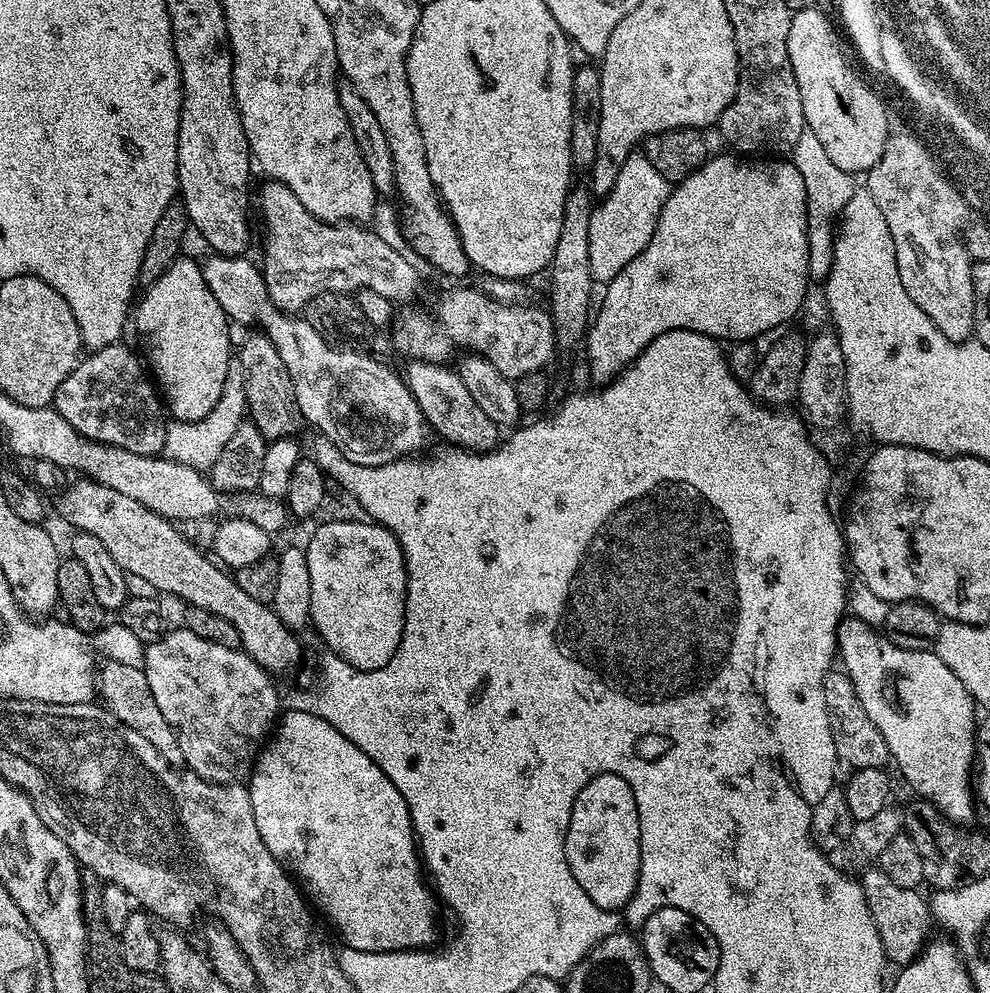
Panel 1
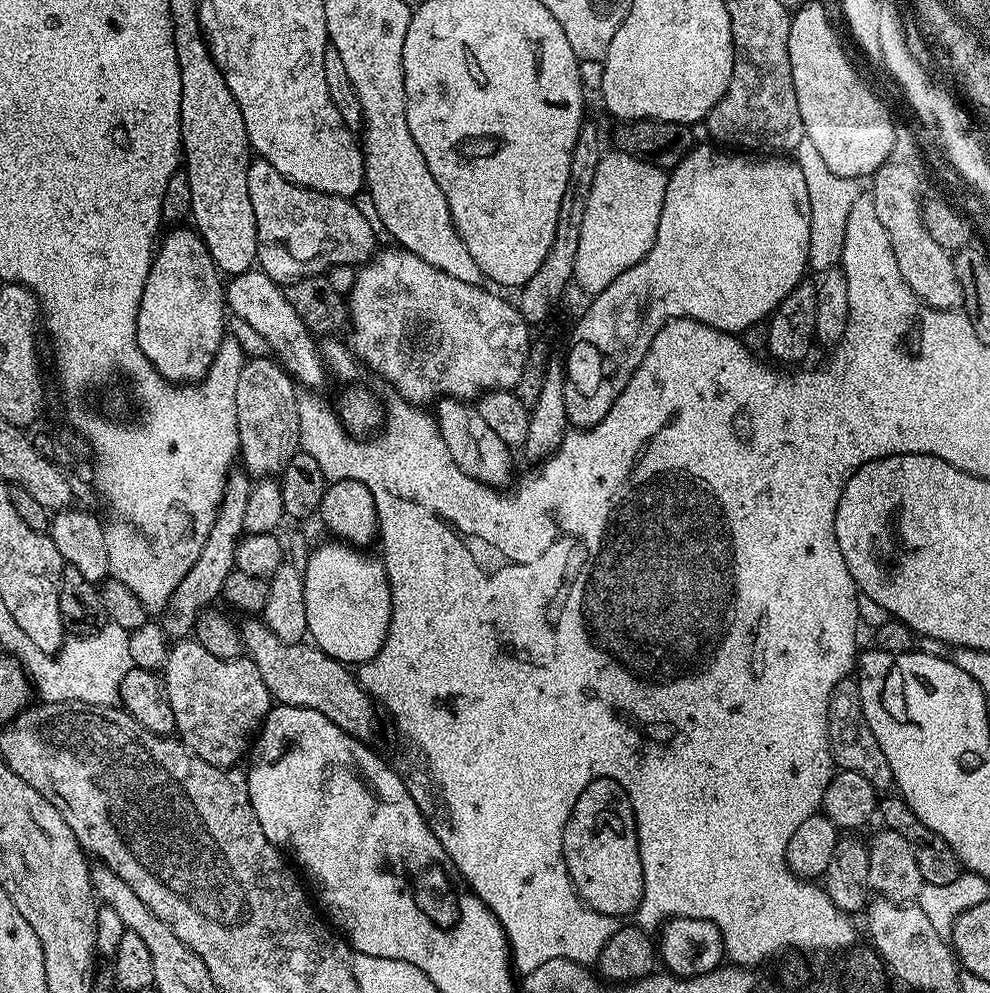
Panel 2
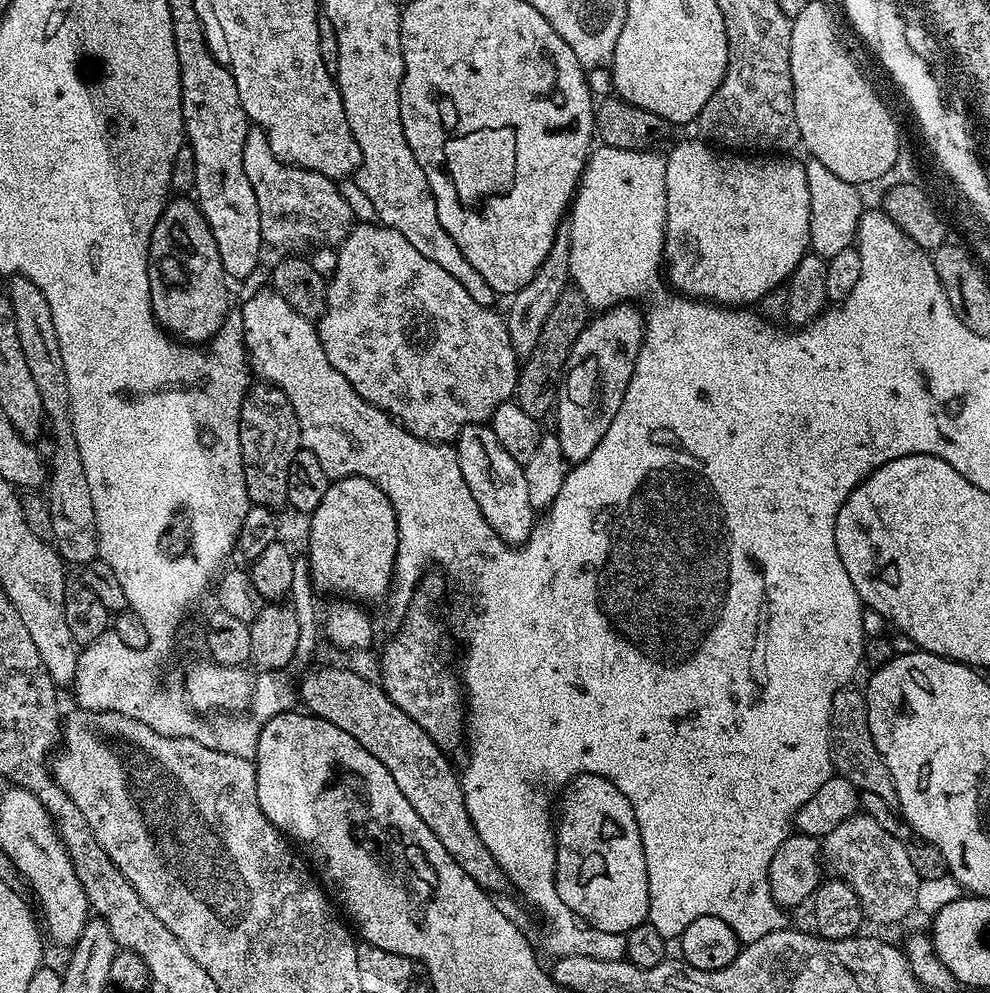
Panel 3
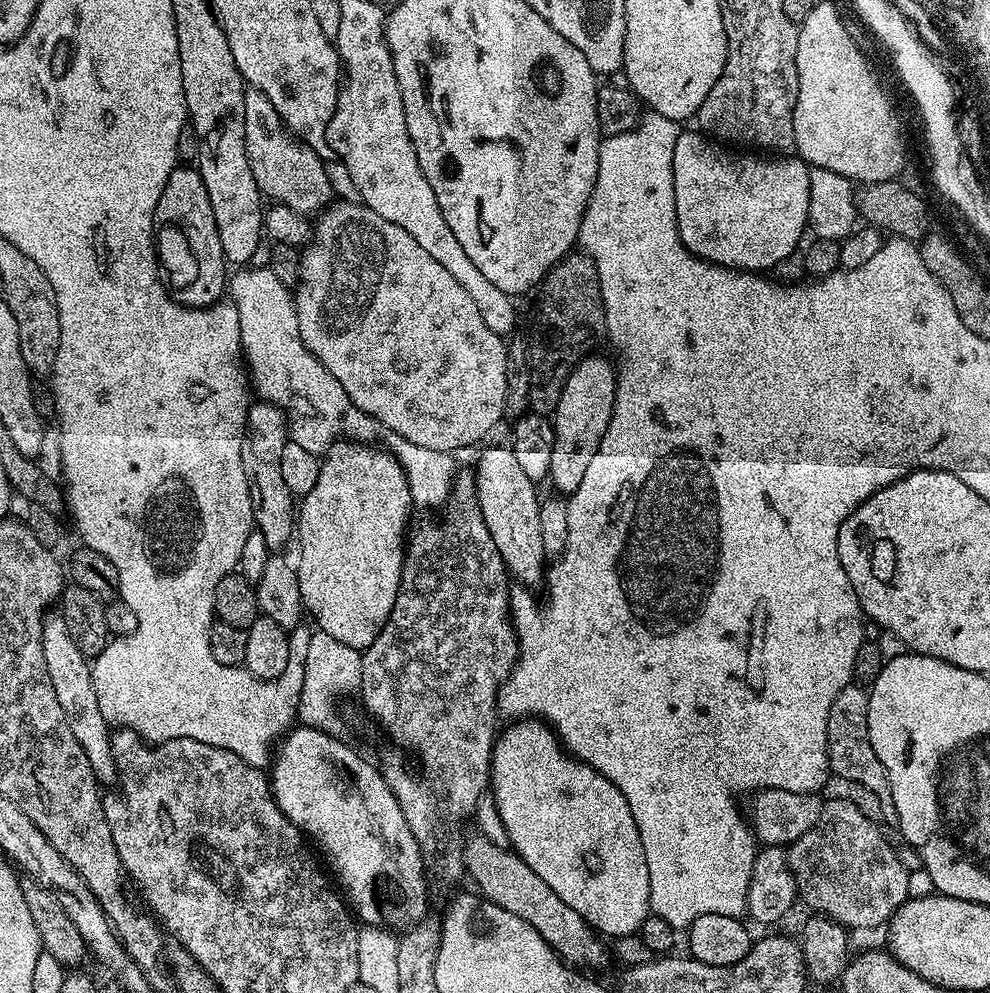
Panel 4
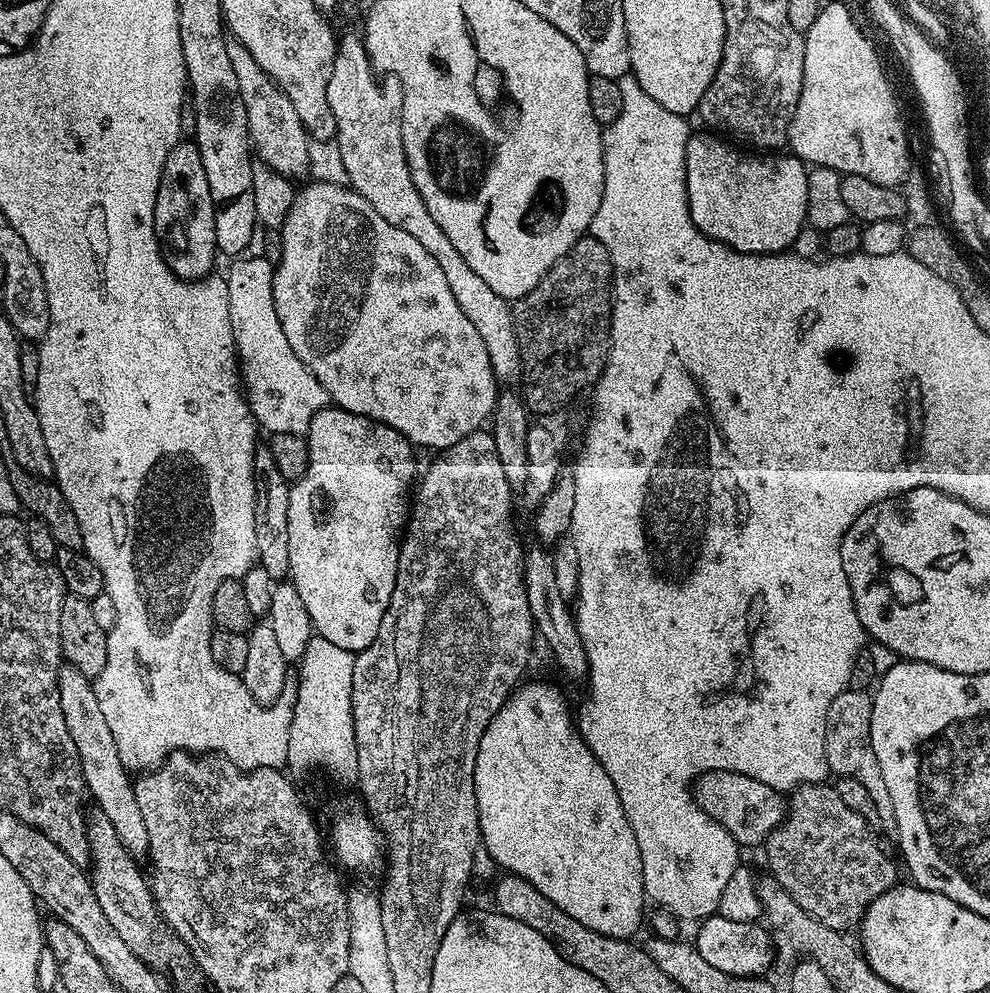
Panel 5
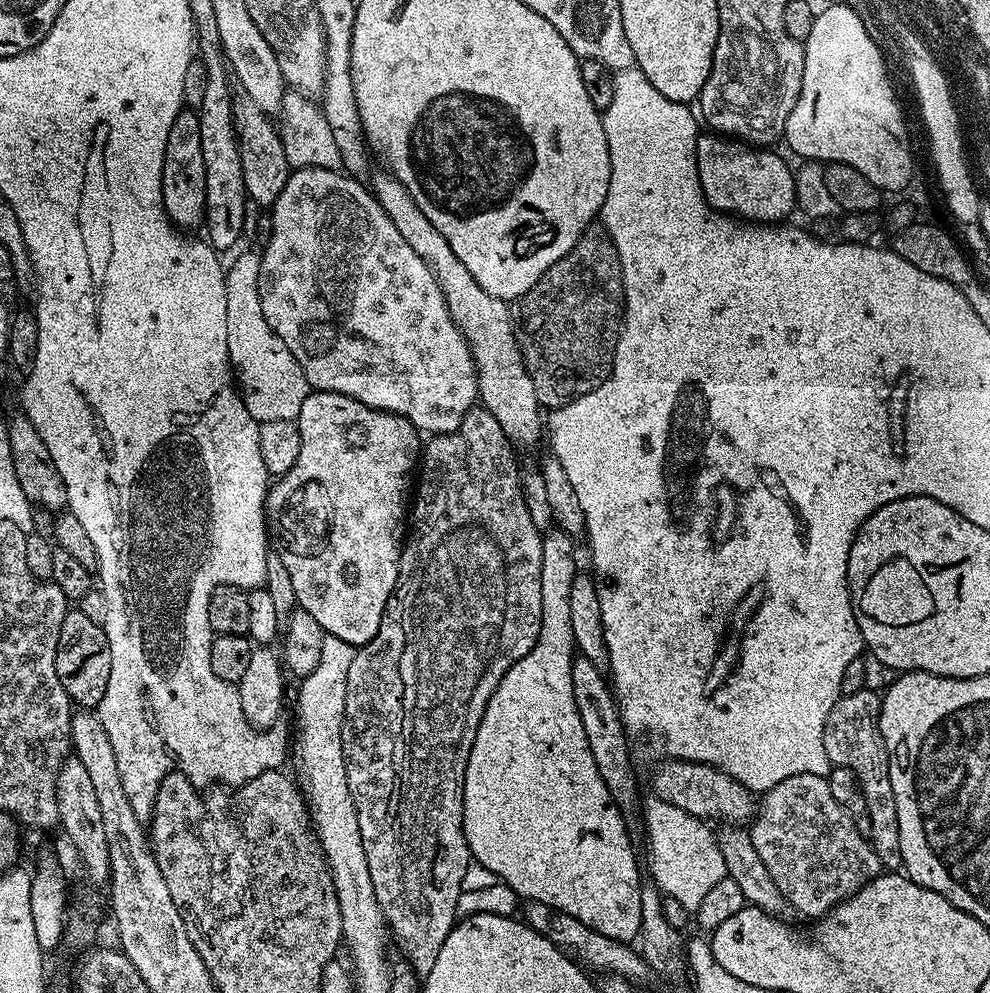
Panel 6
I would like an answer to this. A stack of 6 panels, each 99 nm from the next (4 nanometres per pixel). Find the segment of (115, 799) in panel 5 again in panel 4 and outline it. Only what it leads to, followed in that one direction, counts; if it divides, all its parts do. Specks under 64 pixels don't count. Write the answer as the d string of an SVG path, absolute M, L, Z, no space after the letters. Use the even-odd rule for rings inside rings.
M45 615L42 626L42 658L46 658L50 686L54 686L54 694L58 694L58 706L62 706L66 726L70 726L70 734L78 738L78 746L82 746L97 781L104 786L115 785L117 779L112 732L106 718L102 718L102 706L98 706L98 694L94 694L94 678L89 657L84 656L82 650L78 650L78 642L70 638L70 630L66 630L63 615L52 615Z

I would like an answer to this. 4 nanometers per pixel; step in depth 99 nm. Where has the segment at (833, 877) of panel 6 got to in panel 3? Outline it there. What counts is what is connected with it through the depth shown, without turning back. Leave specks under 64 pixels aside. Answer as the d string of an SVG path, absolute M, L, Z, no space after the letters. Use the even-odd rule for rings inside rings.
M857 814L822 837L819 855L823 867L828 867L835 879L844 880L853 888L860 899L863 915L869 921L896 924L917 911L915 898L921 881L914 870L914 862L910 862L909 845L904 843L903 839L896 839L882 830L874 818Z

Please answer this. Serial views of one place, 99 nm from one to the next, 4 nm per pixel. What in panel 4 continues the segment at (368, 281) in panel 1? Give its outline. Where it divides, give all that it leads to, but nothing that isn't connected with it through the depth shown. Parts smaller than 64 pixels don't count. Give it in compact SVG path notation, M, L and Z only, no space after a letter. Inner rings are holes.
M249 87L244 93L244 105L246 106L246 158L250 162L250 174L254 174L254 182L258 186L261 197L268 196L277 205L289 208L301 214L319 214L333 203L334 193L330 186L328 170L321 153L309 148L303 140L292 135L280 120L278 110L274 110L274 104L266 94L262 94L259 88Z

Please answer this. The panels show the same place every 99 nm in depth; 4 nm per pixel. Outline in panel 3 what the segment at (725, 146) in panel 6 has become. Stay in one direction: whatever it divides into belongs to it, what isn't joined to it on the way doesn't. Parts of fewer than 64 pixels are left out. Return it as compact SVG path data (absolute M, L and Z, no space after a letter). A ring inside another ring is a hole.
M695 138L695 139L696 139L696 140L684 140L684 141L682 141L682 142L681 142L681 144L676 144L676 145L674 145L674 146L673 146L673 148L672 148L672 153L670 153L670 154L669 154L669 153L667 153L667 156L666 156L666 226L665 226L665 227L664 227L664 264L665 264L665 265L666 265L666 280L667 280L667 283L668 283L668 280L669 280L669 282L670 282L670 283L672 283L672 284L673 284L673 286L674 286L674 287L676 287L676 288L673 288L673 289L675 289L675 291L676 291L676 292L677 292L677 293L679 293L679 295L681 295L681 296L686 296L686 297L689 297L689 298L703 298L703 299L704 299L704 300L705 300L705 301L708 301L708 302L711 302L711 303L714 303L714 304L719 304L719 305L721 305L721 306L752 306L752 305L755 305L755 304L752 304L752 303L754 303L754 302L755 302L755 300L760 300L760 299L762 299L762 298L763 298L763 296L768 296L768 295L770 295L770 294L771 294L771 292L772 292L772 291L774 291L774 290L775 290L775 288L776 288L776 287L778 287L778 286L779 286L779 284L780 284L780 287L781 287L781 285L783 285L783 284L784 284L784 283L785 283L785 281L787 281L787 279L788 279L788 277L789 277L789 276L791 276L791 275L792 275L792 271L793 271L793 270L795 270L795 268L796 268L796 267L797 267L797 266L798 266L798 262L799 262L799 261L800 261L800 260L801 260L801 258L802 258L802 257L803 257L803 256L804 256L804 255L805 255L805 254L806 254L806 253L807 253L807 252L808 252L808 251L809 251L809 248L810 248L810 190L809 190L809 189L808 189L808 187L807 187L807 186L806 186L806 170L805 170L805 169L804 169L804 164L803 164L803 163L801 163L801 161L799 161L799 162L798 162L798 161L796 161L796 160L784 160L784 159L788 159L788 158L785 158L785 157L784 157L784 156L783 156L783 155L780 155L780 154L772 154L772 155L769 155L769 156L768 156L768 157L767 157L767 158L760 158L760 159L764 159L764 160L751 160L751 158L753 158L753 157L752 157L752 156L751 156L751 155L748 155L748 154L733 154L733 153L732 153L732 152L731 152L731 151L728 151L728 150L717 150L717 149L716 149L716 148L715 148L715 147L713 147L713 145L712 145L712 144L711 144L711 143L708 143L708 142L705 142L705 141L704 141L704 140L703 140L703 139L700 139L700 138Z

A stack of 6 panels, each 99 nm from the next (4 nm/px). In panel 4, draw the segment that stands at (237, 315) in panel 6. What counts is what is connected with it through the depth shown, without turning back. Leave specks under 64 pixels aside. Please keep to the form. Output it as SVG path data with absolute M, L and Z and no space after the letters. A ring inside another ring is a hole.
M240 266L230 276L230 298L234 306L238 306L238 326L240 327L240 351L250 377L251 387L261 401L270 404L279 404L284 410L288 422L290 439L298 442L305 450L323 454L337 443L341 438L353 442L363 442L367 445L377 443L376 436L385 435L386 429L370 414L358 410L354 402L342 390L338 378L304 348L302 338L298 334L298 316L296 314L296 301L289 285L278 282L278 278L271 267L252 268L256 266Z

